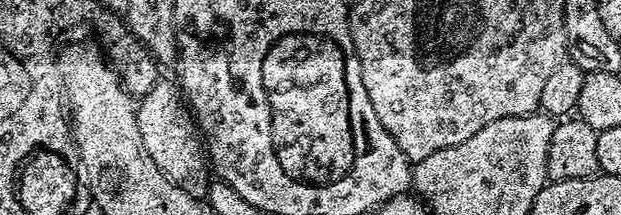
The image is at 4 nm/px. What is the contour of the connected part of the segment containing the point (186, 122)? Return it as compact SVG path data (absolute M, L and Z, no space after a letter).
M159 79L139 101L136 117L142 131L143 144L162 171L191 196L205 197L211 185L210 166L203 135L179 87Z

